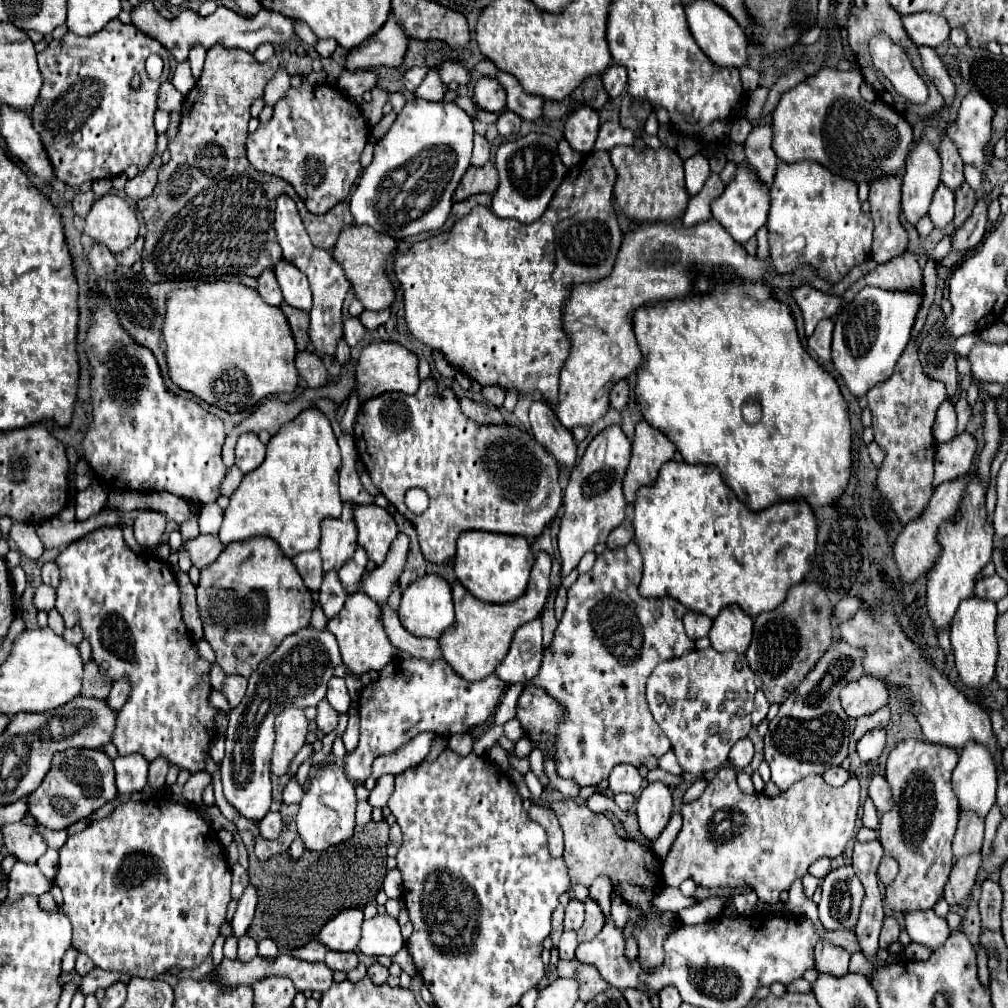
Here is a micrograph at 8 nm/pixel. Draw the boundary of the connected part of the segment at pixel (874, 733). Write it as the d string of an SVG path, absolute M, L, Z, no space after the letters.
M875 728L875 730L869 730L859 742L857 742L857 754L863 762L869 762L869 760L875 760L881 756L883 748L885 748L885 742L887 742L887 732L883 728Z

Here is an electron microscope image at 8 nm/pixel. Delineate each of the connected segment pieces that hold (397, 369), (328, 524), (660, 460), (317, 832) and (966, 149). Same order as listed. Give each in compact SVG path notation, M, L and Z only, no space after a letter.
M373 342L363 348L357 360L357 394L359 402L367 402L385 392L403 392L415 394L421 380L417 374L417 356L403 348L401 344L391 342Z
M355 502L343 504L339 518L325 518L321 522L319 552L323 558L323 570L339 570L357 550L357 526L353 518Z
M641 420L635 428L633 440L633 456L627 468L627 476L623 480L623 490L627 502L635 504L635 494L645 484L655 484L659 468L673 460L675 444L667 440L659 430L651 428L645 420Z
M329 764L319 770L311 780L297 814L297 832L309 852L323 852L329 846L337 846L351 838L355 830L355 784L347 778L345 770L339 764Z
M969 92L961 102L955 124L947 126L947 134L957 146L963 162L977 166L983 174L989 168L985 146L991 140L991 118L993 106L979 92Z

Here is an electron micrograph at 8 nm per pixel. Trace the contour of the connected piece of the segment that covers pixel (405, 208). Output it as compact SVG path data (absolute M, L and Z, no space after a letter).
M421 98L407 100L389 132L375 144L371 164L363 168L359 176L359 184L351 196L355 224L367 224L395 240L441 228L449 218L455 188L471 164L471 150L473 120L465 110L453 102L427 102Z

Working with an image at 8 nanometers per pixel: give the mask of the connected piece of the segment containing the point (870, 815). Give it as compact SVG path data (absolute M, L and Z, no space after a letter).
M867 798L865 800L865 806L863 806L863 826L867 826L867 828L877 828L877 822L879 822L879 818L877 818L877 810L875 810L875 806L873 806L873 802Z

